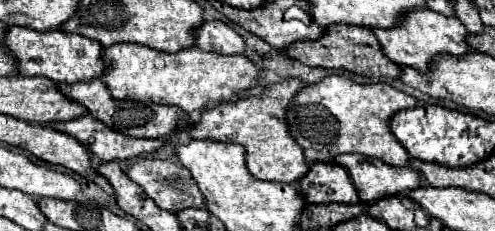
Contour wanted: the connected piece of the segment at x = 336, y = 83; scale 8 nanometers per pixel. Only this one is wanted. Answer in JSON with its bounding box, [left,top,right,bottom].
[288,74,416,166]

